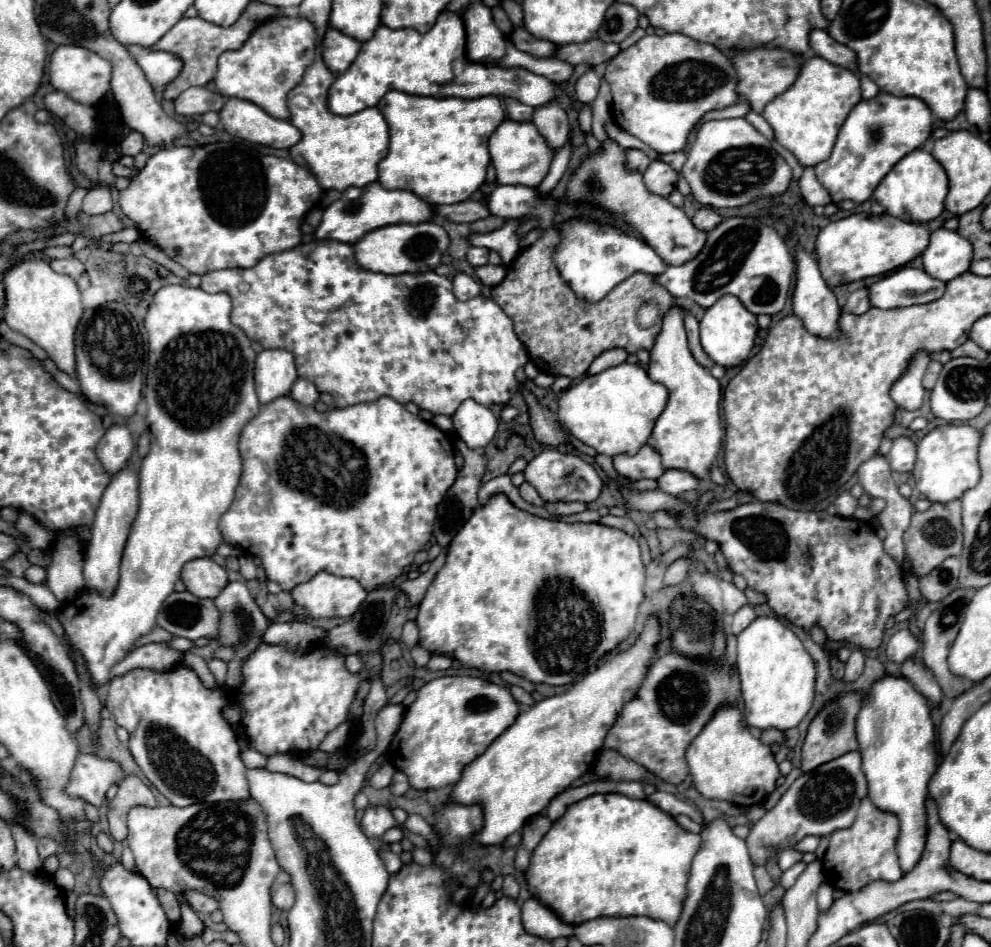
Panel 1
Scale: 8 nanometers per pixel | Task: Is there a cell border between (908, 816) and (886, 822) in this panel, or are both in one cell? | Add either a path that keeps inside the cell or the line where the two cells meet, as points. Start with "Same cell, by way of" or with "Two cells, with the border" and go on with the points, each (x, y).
Two cells, with the border (867, 796), (880, 811), (893, 813), (898, 818), (900, 834), (896, 841), (896, 853), (898, 854), (900, 867), (905, 874)

